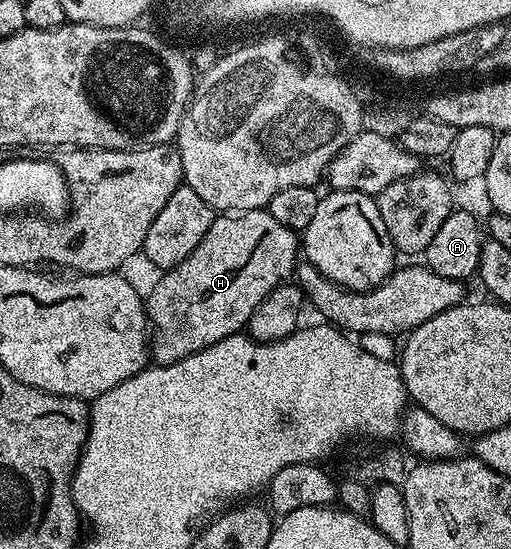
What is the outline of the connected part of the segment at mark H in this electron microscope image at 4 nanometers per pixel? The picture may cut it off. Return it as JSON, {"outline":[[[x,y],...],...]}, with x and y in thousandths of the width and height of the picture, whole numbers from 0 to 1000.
{"outline":[[[497,379],[493,386],[423,392],[401,434],[386,441],[386,455],[378,455],[362,477],[325,490],[299,532],[284,543],[288,579],[301,605],[292,619],[292,641],[301,661],[354,659],[354,652],[386,645],[417,630],[417,623],[432,623],[432,616],[474,607],[521,539],[575,497],[587,466],[587,432],[569,415],[550,412],[530,386]]]}

